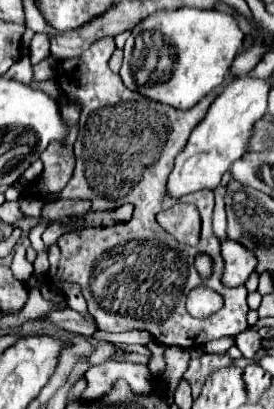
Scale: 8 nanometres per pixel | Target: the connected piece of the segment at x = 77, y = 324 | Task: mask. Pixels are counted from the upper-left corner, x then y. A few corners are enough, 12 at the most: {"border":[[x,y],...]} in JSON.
{"border":[[58,310],[46,320],[64,330],[92,336],[96,324],[86,322],[78,312]]}

